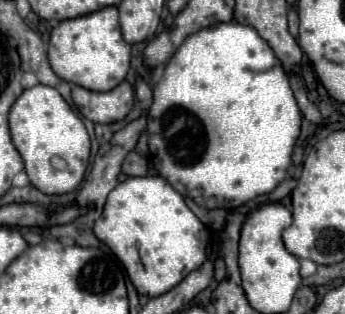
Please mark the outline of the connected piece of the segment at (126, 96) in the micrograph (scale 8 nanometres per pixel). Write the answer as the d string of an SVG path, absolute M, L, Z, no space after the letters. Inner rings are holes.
M129 82L119 84L109 92L91 92L81 86L73 86L73 104L91 122L117 122L123 120L133 106L133 88Z

